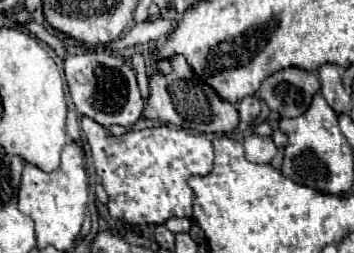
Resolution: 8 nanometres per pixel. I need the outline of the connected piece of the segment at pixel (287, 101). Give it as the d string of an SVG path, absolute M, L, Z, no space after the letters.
M286 68L262 82L258 98L264 100L268 108L278 112L282 118L296 118L310 108L312 98L318 92L320 78L314 72Z

